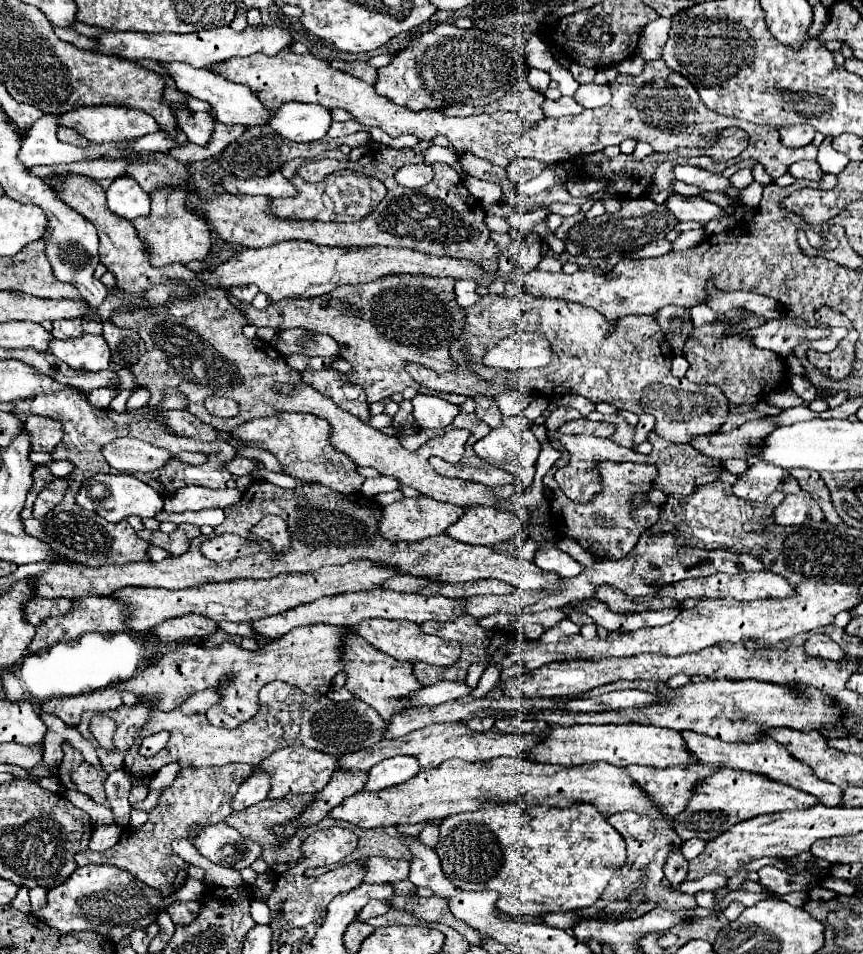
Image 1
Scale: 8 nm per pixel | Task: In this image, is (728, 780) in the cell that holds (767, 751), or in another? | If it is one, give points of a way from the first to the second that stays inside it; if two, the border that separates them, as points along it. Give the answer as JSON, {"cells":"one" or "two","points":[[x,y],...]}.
{"cells":"two","points":[[717,769],[729,768],[768,777],[773,781],[783,783],[783,785],[788,785],[809,795],[814,795],[818,799],[818,804]]}

